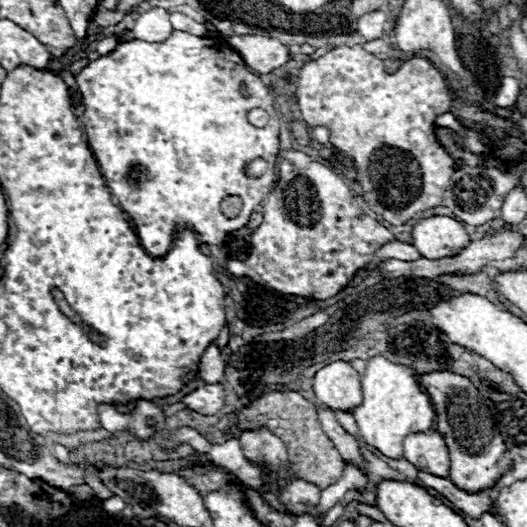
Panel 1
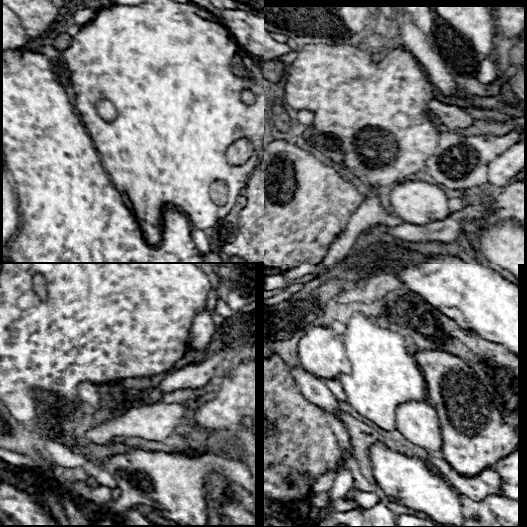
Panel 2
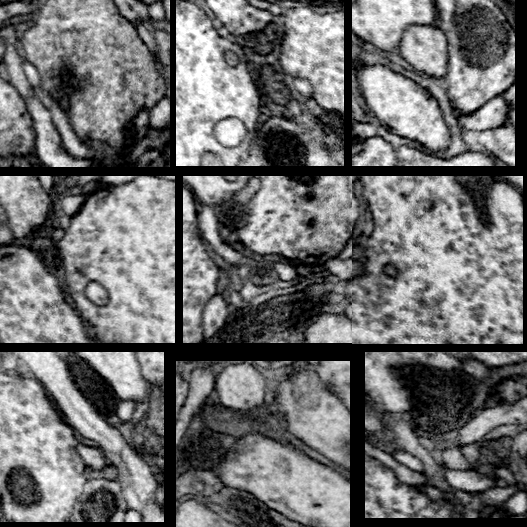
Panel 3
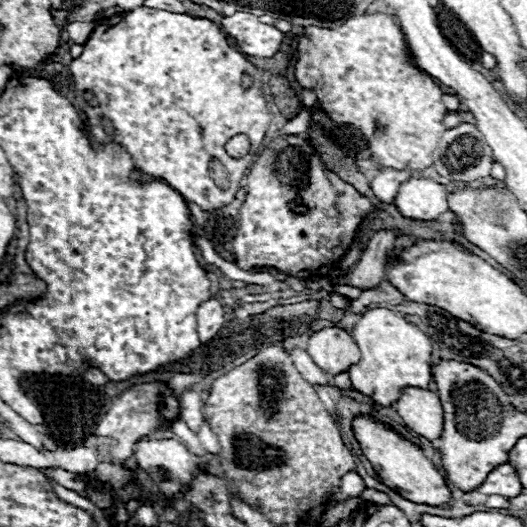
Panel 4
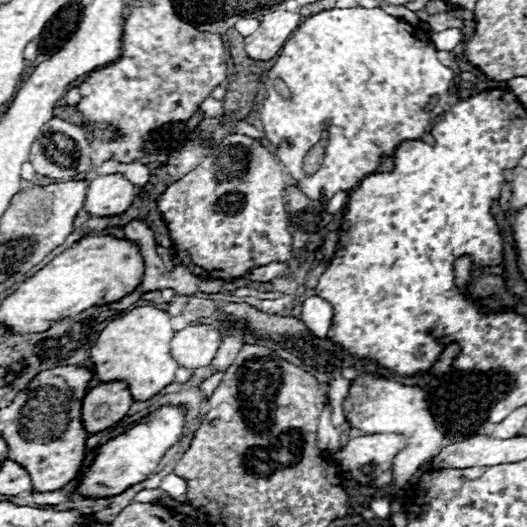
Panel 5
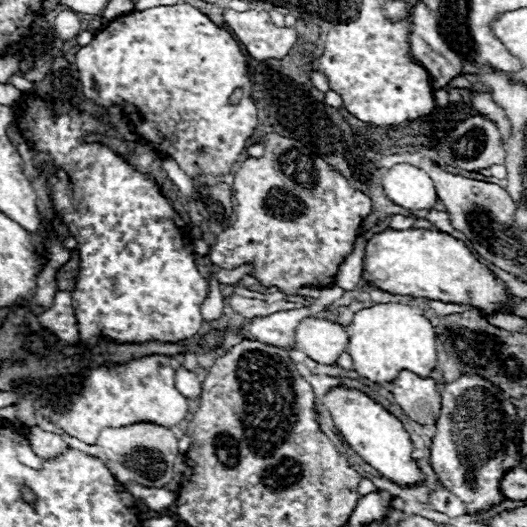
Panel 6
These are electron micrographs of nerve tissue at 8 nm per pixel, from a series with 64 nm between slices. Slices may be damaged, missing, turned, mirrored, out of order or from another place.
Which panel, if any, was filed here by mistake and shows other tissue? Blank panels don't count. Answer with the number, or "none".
none

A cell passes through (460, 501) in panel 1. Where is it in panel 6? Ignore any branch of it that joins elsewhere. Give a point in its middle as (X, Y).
(518, 485)

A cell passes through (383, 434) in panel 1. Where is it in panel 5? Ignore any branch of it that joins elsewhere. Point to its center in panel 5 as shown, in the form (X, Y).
(136, 348)

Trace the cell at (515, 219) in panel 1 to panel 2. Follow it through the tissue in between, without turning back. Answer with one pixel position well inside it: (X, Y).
(507, 166)

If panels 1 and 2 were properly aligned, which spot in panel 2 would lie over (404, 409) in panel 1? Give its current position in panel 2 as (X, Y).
(395, 383)

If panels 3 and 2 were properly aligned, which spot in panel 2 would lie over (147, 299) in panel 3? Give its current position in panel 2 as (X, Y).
(154, 126)

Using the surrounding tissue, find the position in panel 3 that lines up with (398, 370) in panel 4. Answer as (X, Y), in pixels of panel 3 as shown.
(397, 4)

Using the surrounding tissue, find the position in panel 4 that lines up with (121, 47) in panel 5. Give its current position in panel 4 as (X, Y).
(403, 50)

